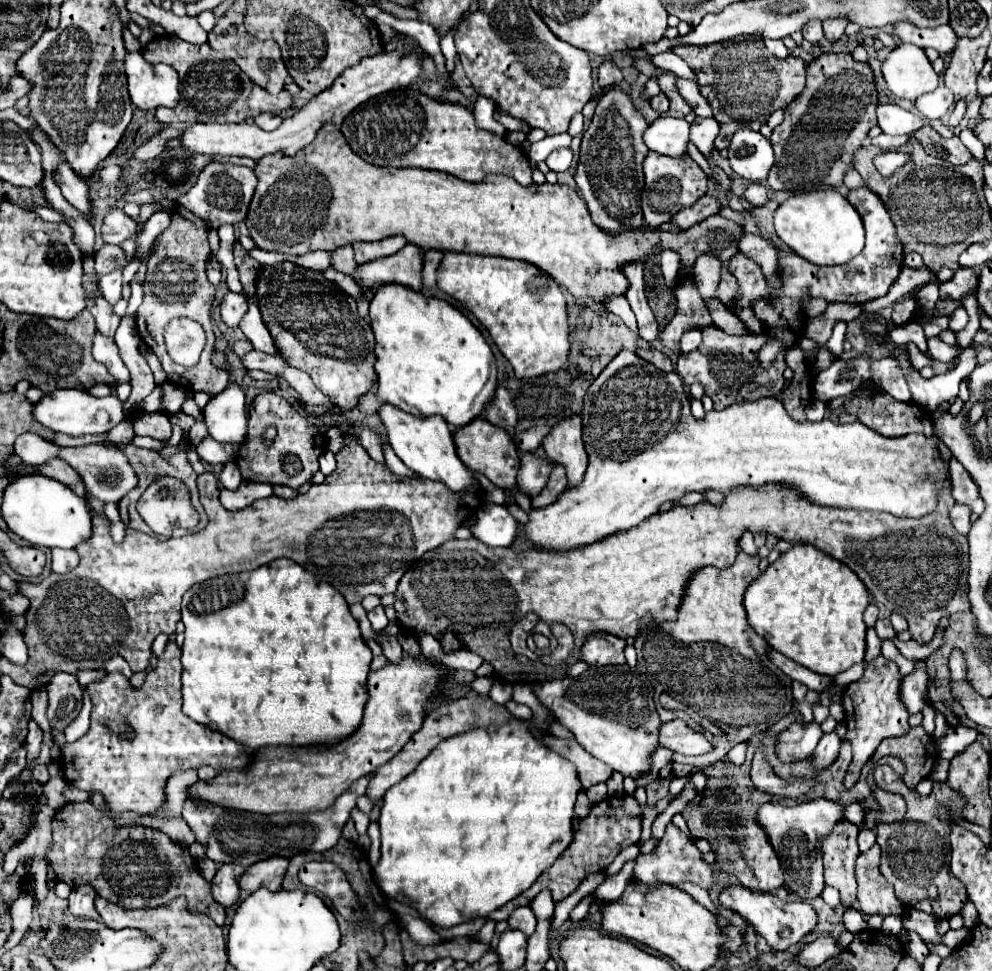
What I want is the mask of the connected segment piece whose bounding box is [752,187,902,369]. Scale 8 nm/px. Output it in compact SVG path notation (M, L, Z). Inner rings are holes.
M868 187L856 189L848 193L848 201L856 207L860 213L864 227L866 227L866 247L862 253L852 259L846 265L836 265L836 267L818 267L812 265L810 261L804 261L802 257L794 253L778 253L778 277L780 277L780 289L774 289L768 285L768 295L764 299L754 301L752 311L756 319L768 327L768 339L758 351L758 363L760 367L768 369L776 355L782 349L790 349L798 345L804 325L806 325L806 315L802 301L810 297L822 297L828 303L850 303L850 305L864 305L866 301L872 301L876 297L882 297L888 293L890 283L898 277L898 271L902 269L902 243L896 237L896 227L888 215L888 211L882 207L882 201L878 195L874 195ZM788 325L790 329L780 329Z

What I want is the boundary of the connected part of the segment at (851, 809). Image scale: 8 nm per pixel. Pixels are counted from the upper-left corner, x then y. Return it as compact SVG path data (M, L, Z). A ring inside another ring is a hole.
M857 802L851 803L846 807L844 818L860 828L864 826L864 812L860 804Z

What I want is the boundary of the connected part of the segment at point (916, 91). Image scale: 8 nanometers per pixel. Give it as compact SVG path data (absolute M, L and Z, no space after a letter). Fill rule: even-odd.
M900 43L884 61L882 73L888 89L898 99L916 101L918 97L934 91L940 83L940 77L932 69L926 53L908 43Z

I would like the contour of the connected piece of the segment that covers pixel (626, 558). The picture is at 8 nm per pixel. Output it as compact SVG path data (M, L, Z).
M950 483L946 491L942 491L938 511L922 519L900 519L874 511L834 511L832 507L814 507L812 503L802 503L798 495L790 495L790 491L778 491L778 487L774 487L774 491L732 491L730 495L726 495L722 507L716 507L712 503L684 507L676 503L670 511L656 513L654 517L642 521L630 531L618 531L592 545L582 545L570 551L526 549L522 553L514 553L510 547L486 547L474 537L468 541L452 539L438 549L436 559L420 559L410 565L394 593L394 609L402 623L402 633L412 633L414 637L430 633L432 637L440 639L442 633L450 631L460 639L466 651L478 653L486 663L494 667L494 673L500 675L500 679L504 679L506 683L538 683L538 677L554 679L562 677L564 671L558 673L560 667L546 667L538 661L530 661L528 657L514 655L508 635L510 629L528 613L538 615L538 623L548 623L548 629L534 628L530 635L536 633L548 637L552 650L558 644L549 630L551 623L564 623L576 633L576 623L580 619L602 619L604 633L614 633L622 639L636 637L636 629L644 621L662 623L666 619L674 619L678 603L682 599L682 591L686 587L686 579L690 579L692 571L704 565L714 565L720 569L728 567L736 559L738 539L744 531L766 531L790 543L810 543L826 555L848 565L862 579L862 583L868 587L878 603L906 617L914 641L928 643L934 635L934 627L938 627L944 615L970 611L970 601L966 597L968 541L952 527L948 515L950 505L954 505L954 499L950 495Z

